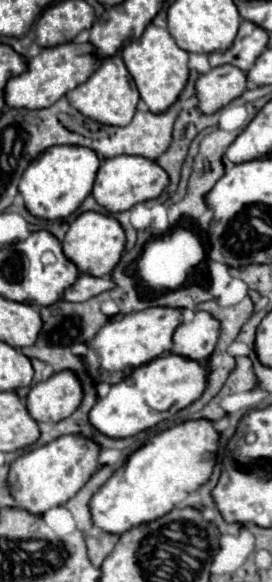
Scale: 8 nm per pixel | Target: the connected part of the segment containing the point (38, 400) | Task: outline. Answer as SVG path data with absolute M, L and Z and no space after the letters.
M56 372L48 380L32 386L26 406L38 422L60 422L68 418L82 402L84 390L72 372Z

